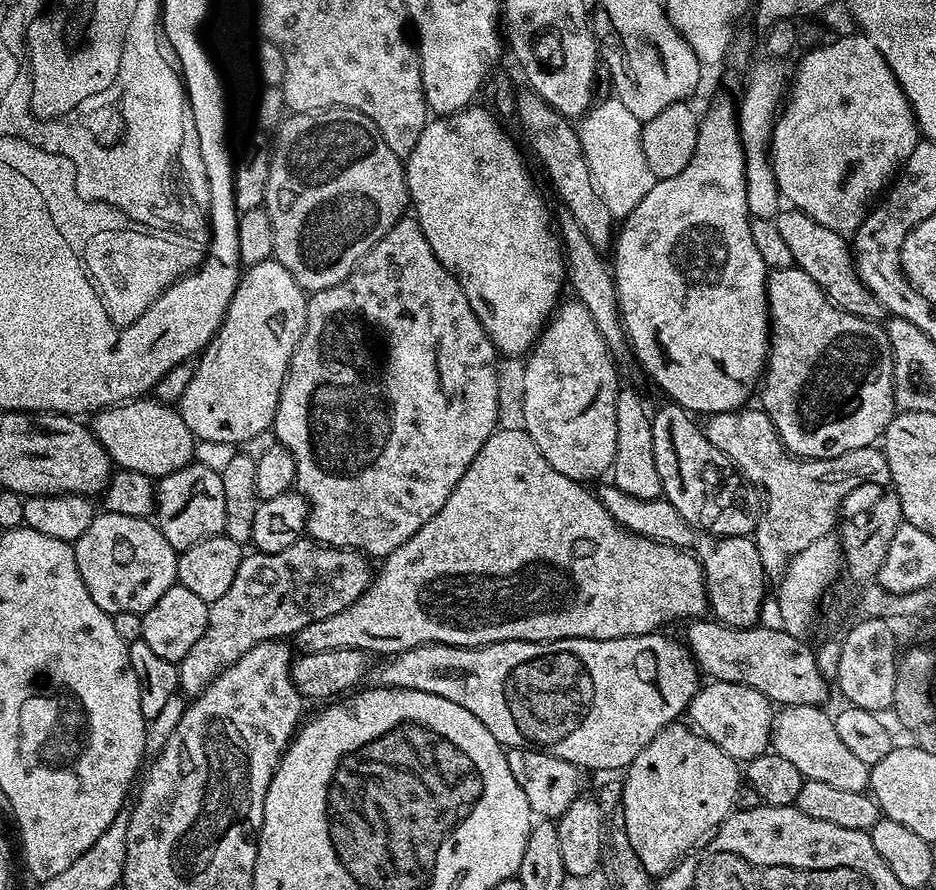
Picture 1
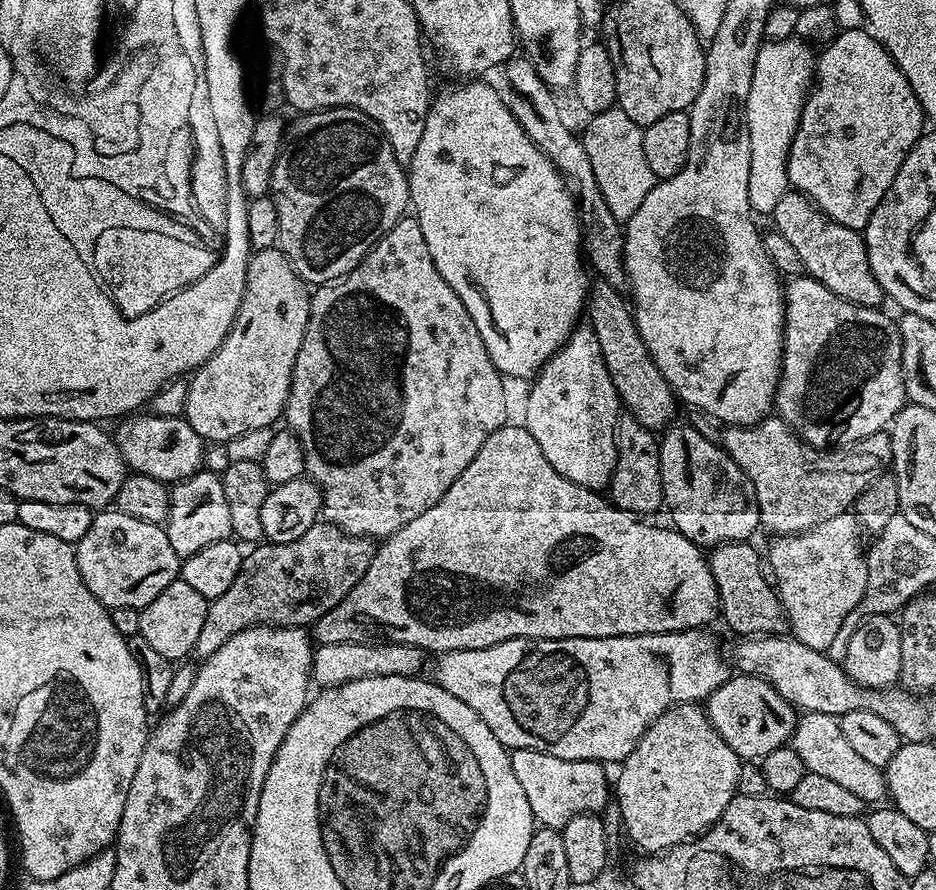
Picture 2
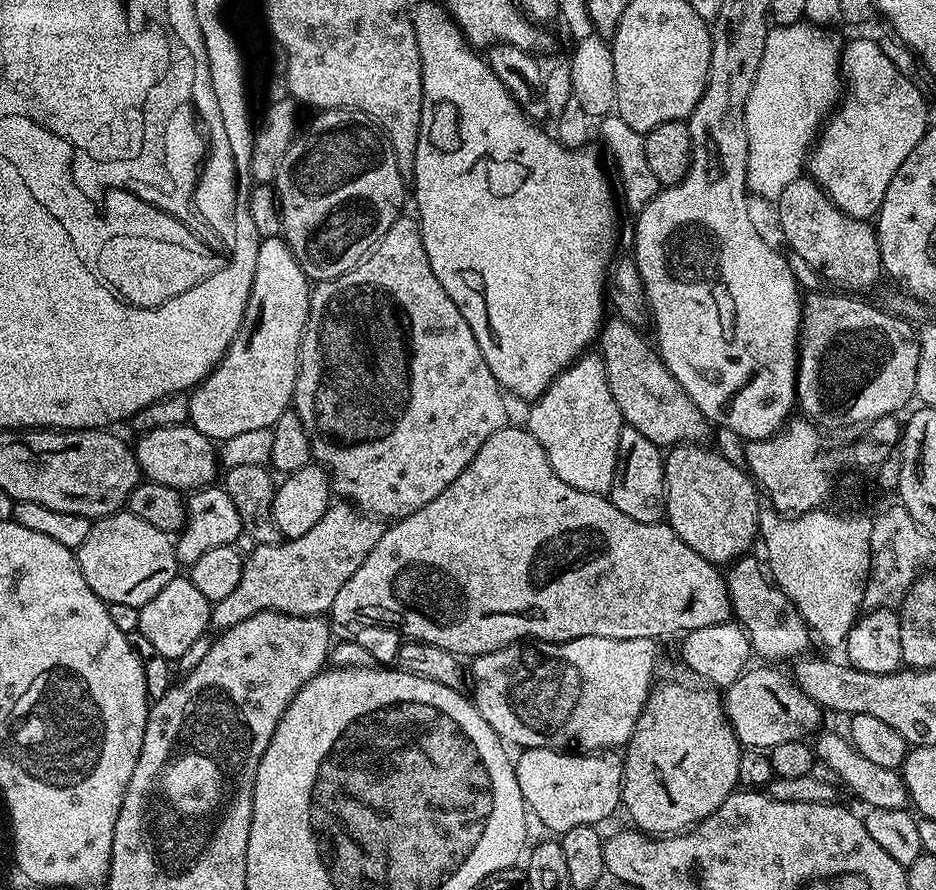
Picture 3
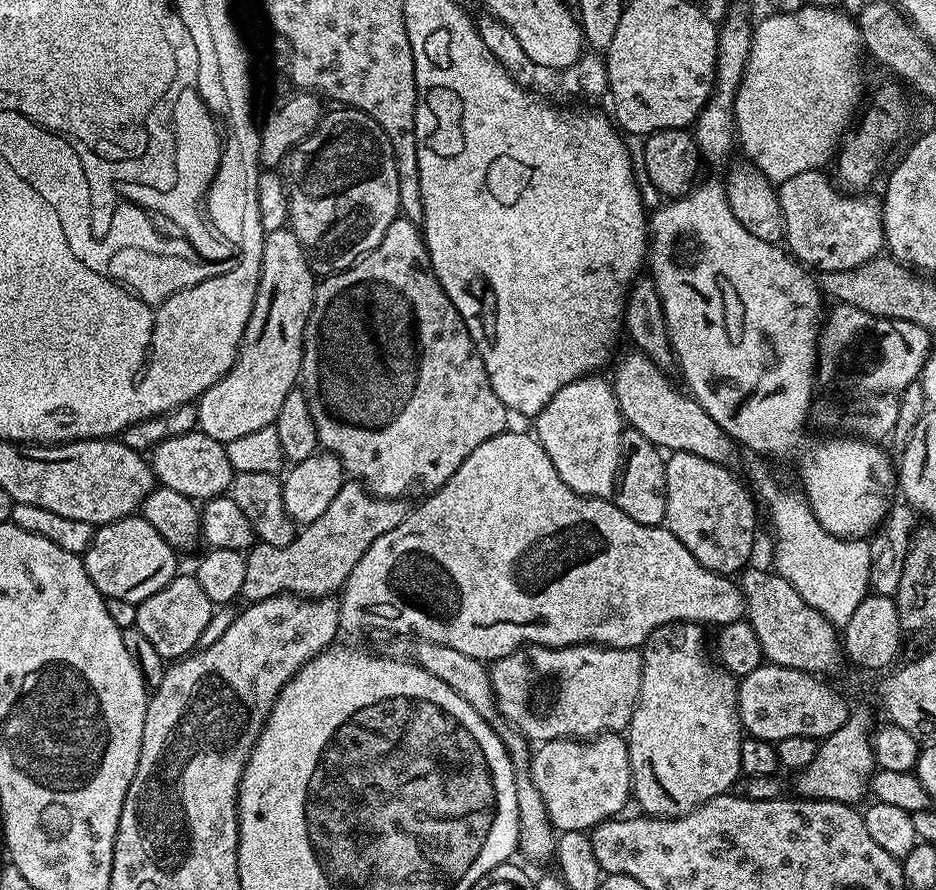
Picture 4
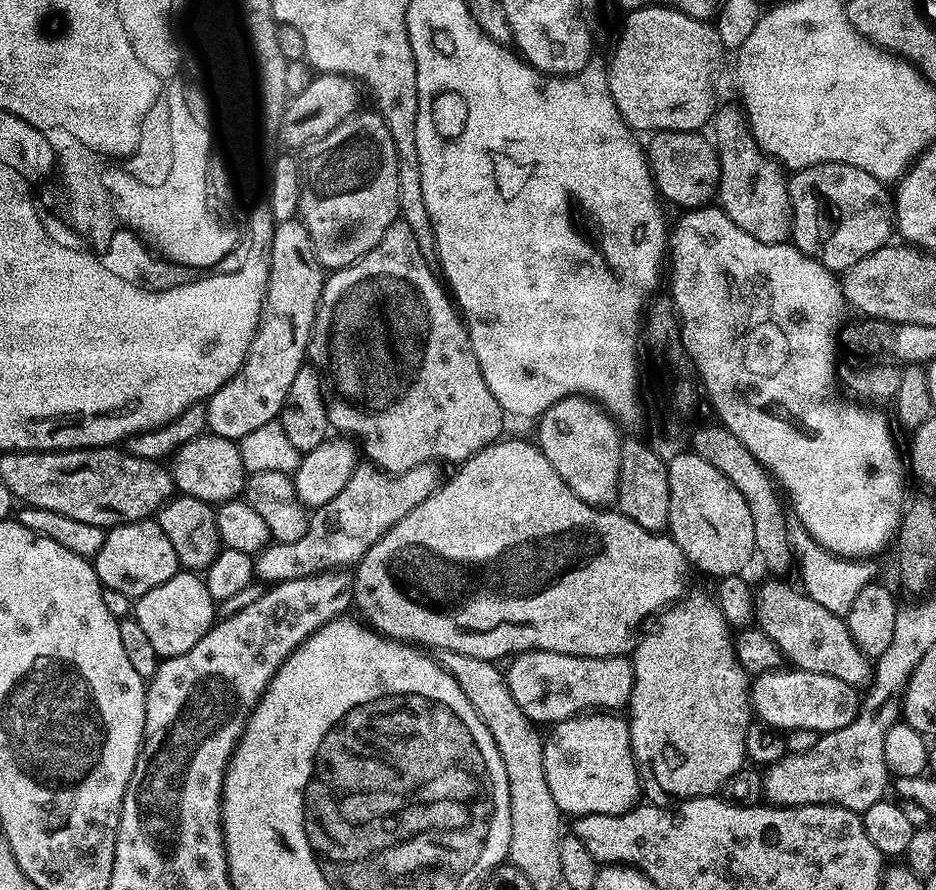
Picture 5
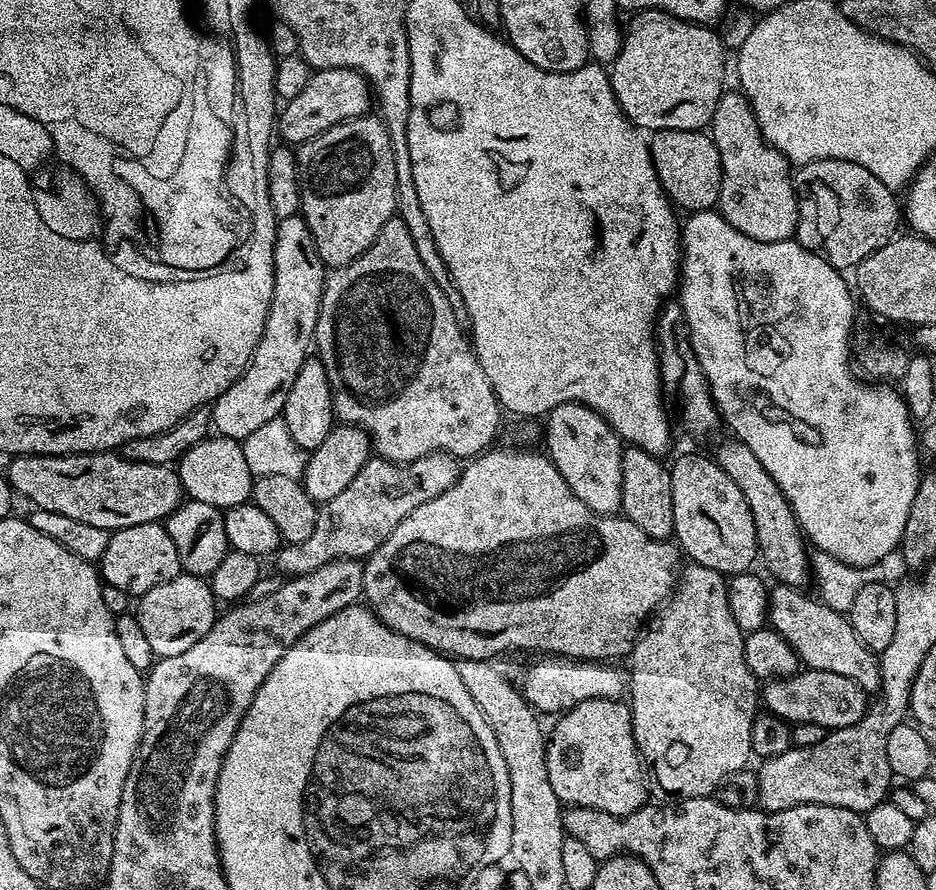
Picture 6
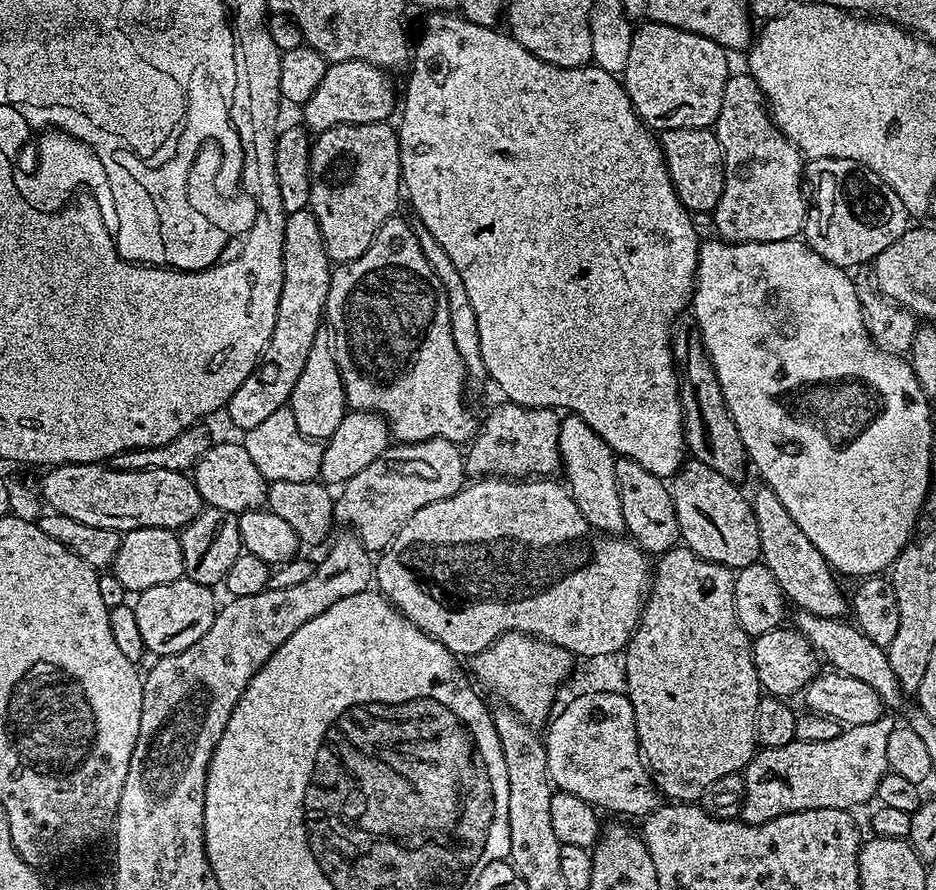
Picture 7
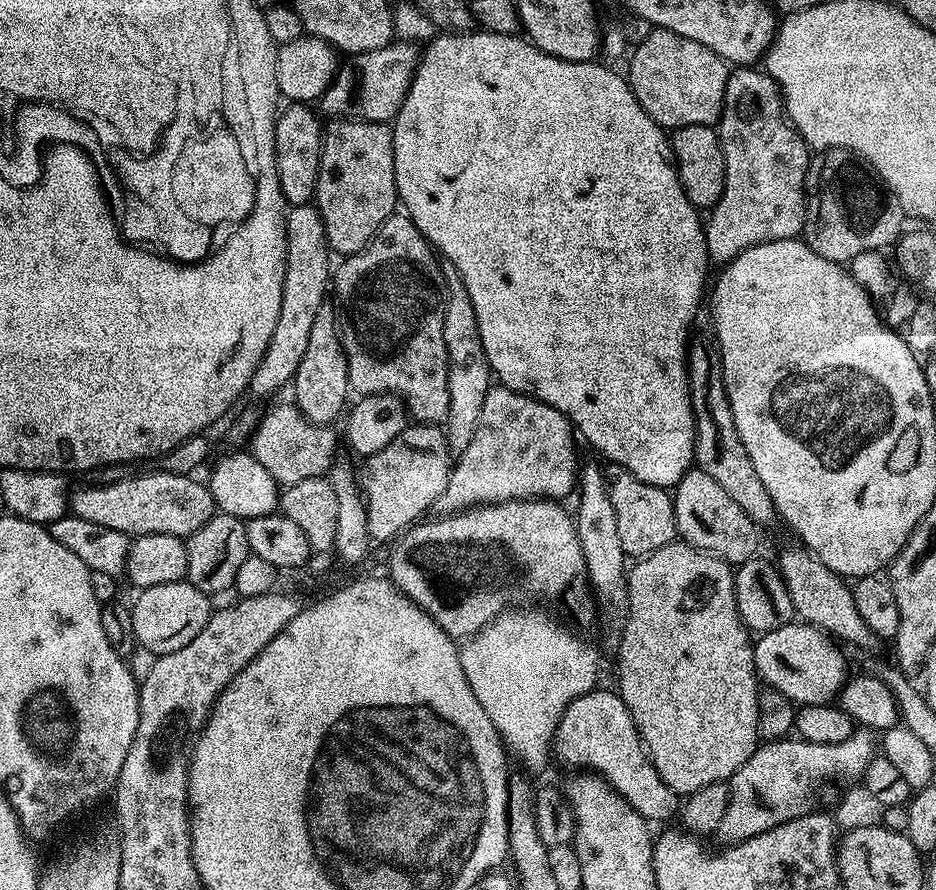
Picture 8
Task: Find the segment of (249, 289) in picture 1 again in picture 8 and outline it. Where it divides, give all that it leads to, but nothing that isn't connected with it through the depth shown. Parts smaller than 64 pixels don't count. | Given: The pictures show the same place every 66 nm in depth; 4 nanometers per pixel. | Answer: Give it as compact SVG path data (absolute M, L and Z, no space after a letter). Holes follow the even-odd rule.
M315 203L297 204L286 212L286 274L282 286L282 310L278 310L278 326L274 326L274 338L266 346L264 361L254 370L250 385L251 395L272 396L279 388L287 389L296 378L298 362L306 354L310 342L310 329L318 315L318 306L326 302L330 292L330 249L322 214Z

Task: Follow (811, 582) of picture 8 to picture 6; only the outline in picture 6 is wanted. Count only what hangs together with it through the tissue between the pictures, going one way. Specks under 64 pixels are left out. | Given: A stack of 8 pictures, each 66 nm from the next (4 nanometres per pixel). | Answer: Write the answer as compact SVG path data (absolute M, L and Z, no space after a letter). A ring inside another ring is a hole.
M735 438L727 439L717 448L714 459L720 469L734 478L738 490L742 490L742 498L746 498L746 506L750 506L759 559L762 564L764 560L765 566L772 571L773 581L789 584L791 588L804 586L810 580L810 548L790 502L782 494L778 482L770 478L766 466L758 462L754 450L750 450L746 442Z

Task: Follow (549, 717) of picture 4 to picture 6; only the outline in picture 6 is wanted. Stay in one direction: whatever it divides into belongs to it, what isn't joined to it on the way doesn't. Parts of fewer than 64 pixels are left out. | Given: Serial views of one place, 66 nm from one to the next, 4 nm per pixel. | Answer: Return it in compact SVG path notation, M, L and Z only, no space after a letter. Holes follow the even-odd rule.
M540 658L537 660L540 661L525 670L524 684L522 683L524 700L535 708L537 713L563 714L575 704L581 704L587 700L618 700L625 695L625 673L623 676L611 663L567 658Z

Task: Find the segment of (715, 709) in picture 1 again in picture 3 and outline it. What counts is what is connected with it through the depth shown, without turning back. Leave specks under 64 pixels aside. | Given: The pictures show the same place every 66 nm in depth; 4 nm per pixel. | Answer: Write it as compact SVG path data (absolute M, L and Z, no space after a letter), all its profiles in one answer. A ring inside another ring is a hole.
M776 666L749 667L723 693L724 713L745 749L770 750L782 742L804 740L821 731L822 709L796 685L791 675L783 676Z

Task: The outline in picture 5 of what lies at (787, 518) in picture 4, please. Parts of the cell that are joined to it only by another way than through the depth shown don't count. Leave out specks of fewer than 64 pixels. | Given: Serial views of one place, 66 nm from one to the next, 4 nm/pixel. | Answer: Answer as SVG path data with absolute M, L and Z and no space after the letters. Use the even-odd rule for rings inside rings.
M802 526L793 527L790 532L796 570L799 570L803 591L814 598L820 606L831 613L846 616L859 592L873 579L869 561L860 558L842 557L825 548Z

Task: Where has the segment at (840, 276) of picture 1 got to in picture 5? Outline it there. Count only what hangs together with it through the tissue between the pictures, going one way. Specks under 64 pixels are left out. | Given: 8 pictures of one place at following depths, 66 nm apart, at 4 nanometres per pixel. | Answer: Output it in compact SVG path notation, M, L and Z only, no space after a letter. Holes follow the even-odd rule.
M815 164L788 176L792 203L791 243L811 260L844 274L894 236L894 200L885 181L849 164Z

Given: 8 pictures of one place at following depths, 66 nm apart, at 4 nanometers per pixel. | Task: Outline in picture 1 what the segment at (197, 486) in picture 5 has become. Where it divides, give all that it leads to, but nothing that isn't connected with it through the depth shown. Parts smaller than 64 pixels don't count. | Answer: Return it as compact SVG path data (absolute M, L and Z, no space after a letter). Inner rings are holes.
M154 398L130 400L105 408L91 417L90 427L117 469L138 470L138 474L159 478L193 463L192 431L175 407L159 404Z

